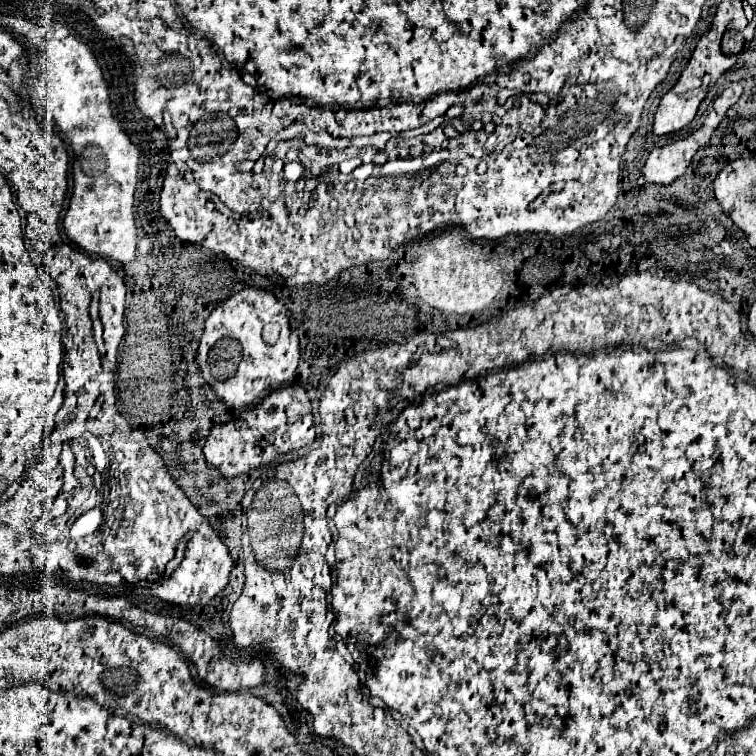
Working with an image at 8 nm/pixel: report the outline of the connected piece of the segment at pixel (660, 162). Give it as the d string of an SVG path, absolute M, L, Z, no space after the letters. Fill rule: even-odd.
M730 84L730 86L714 100L714 106L712 106L710 114L706 116L706 122L702 124L702 128L698 128L694 134L690 134L690 136L684 138L684 140L666 144L666 146L662 146L662 148L654 148L654 150L650 152L650 156L648 156L646 164L644 164L644 168L642 168L644 178L646 178L648 182L654 182L654 184L672 184L676 178L680 178L680 176L686 172L686 168L688 168L692 156L698 152L698 148L702 148L704 144L708 144L708 140L712 138L712 134L714 134L714 130L718 128L720 120L724 118L726 110L740 98L740 94L742 94L742 86L740 86L740 84Z

